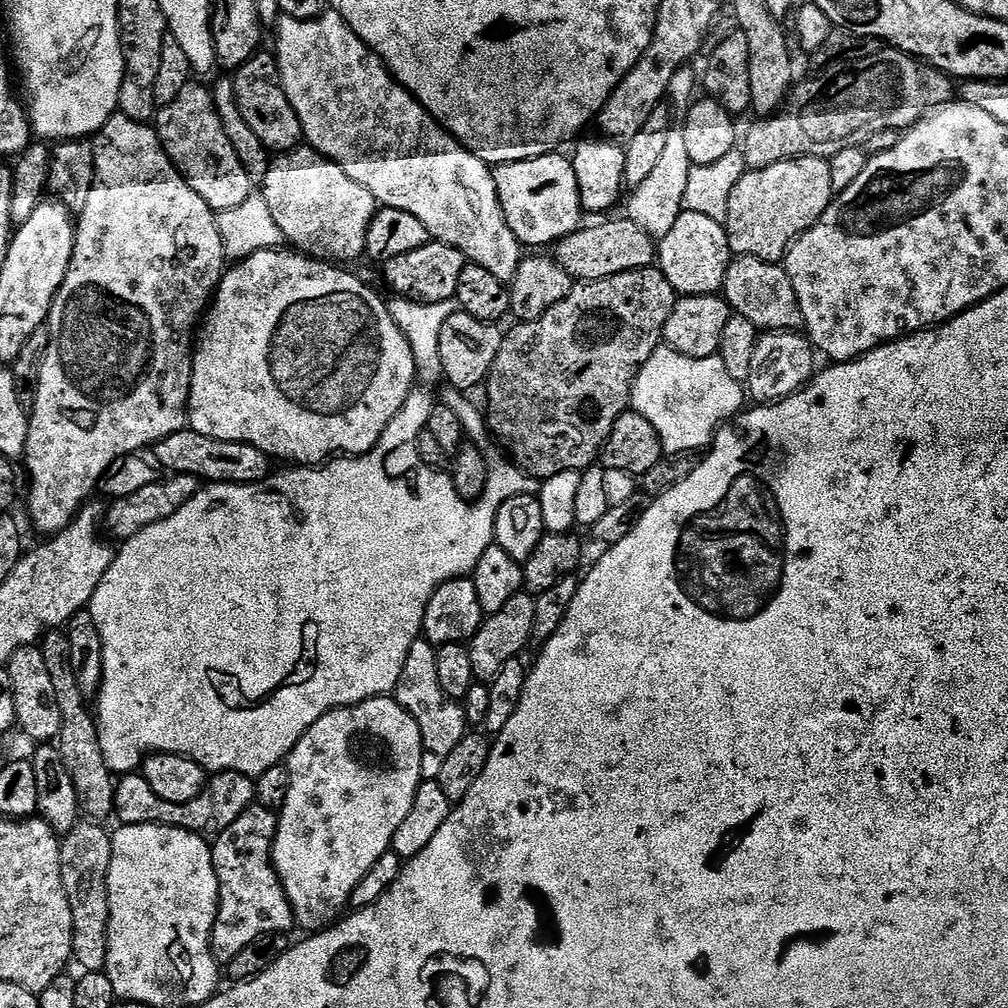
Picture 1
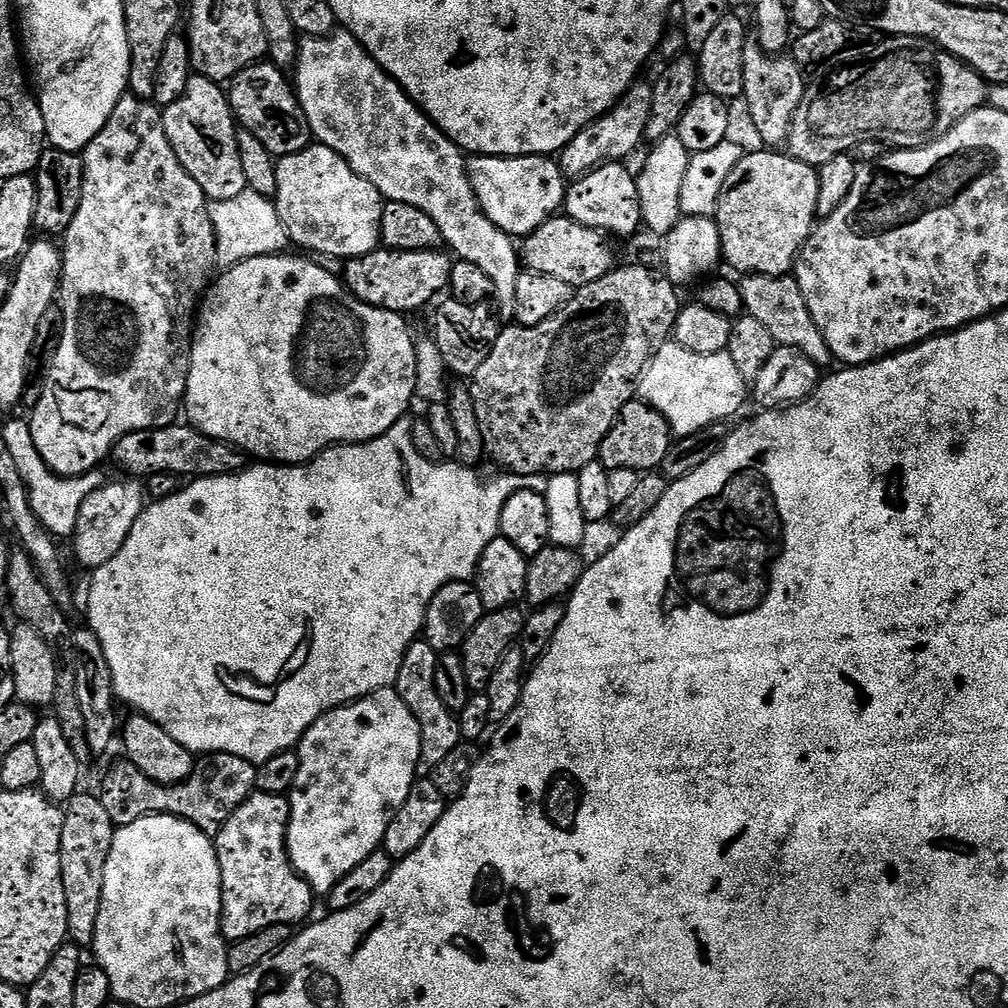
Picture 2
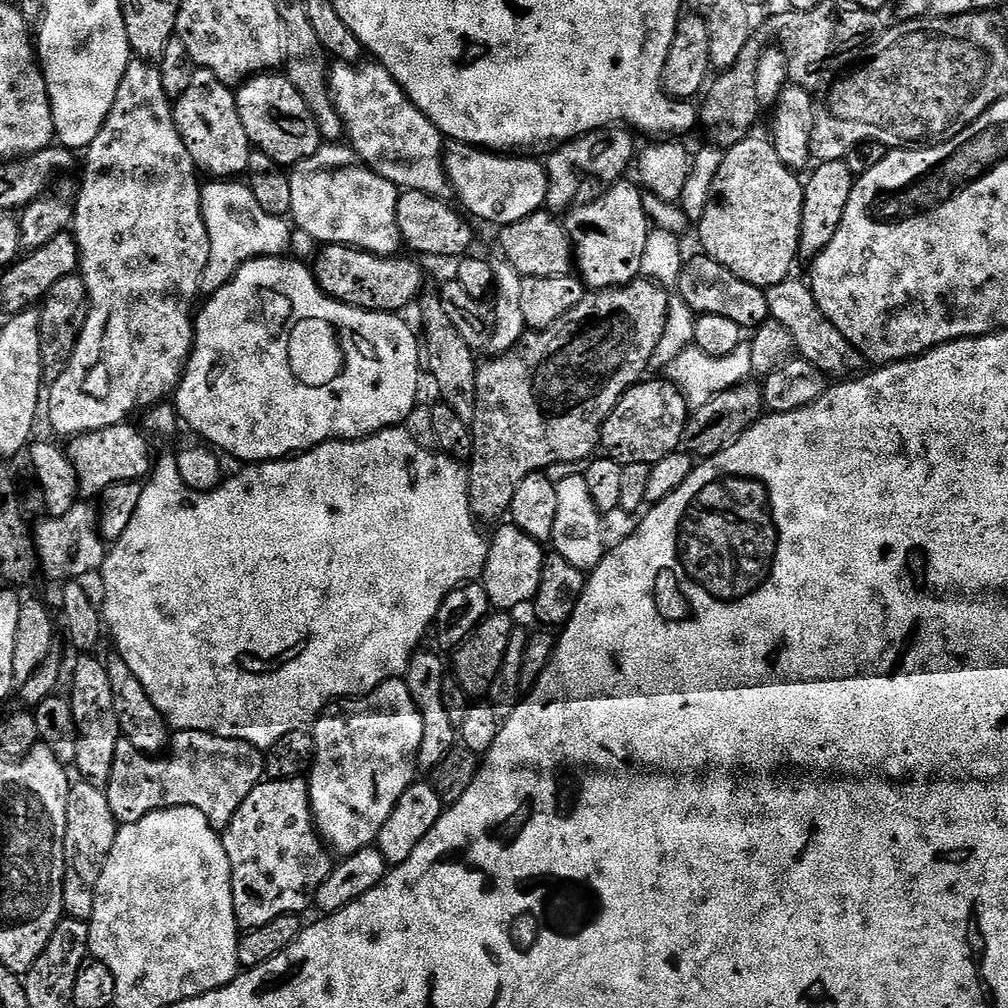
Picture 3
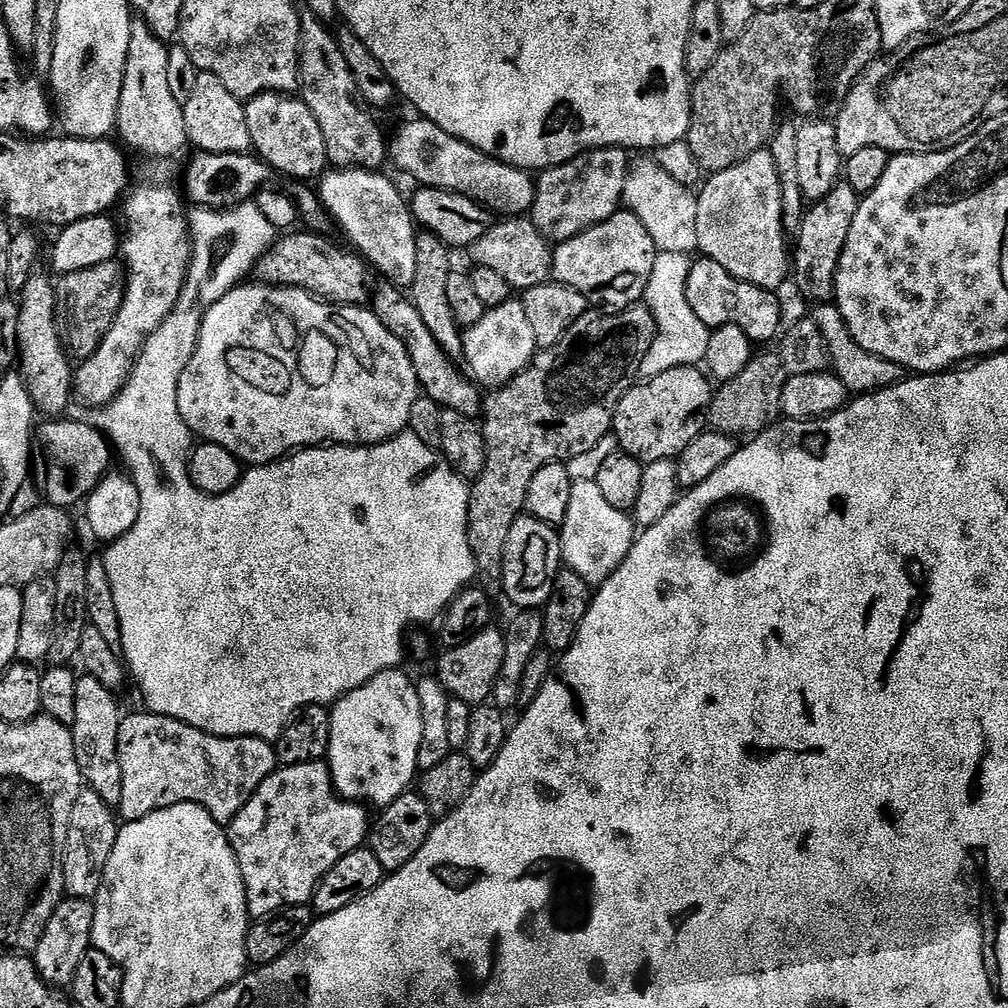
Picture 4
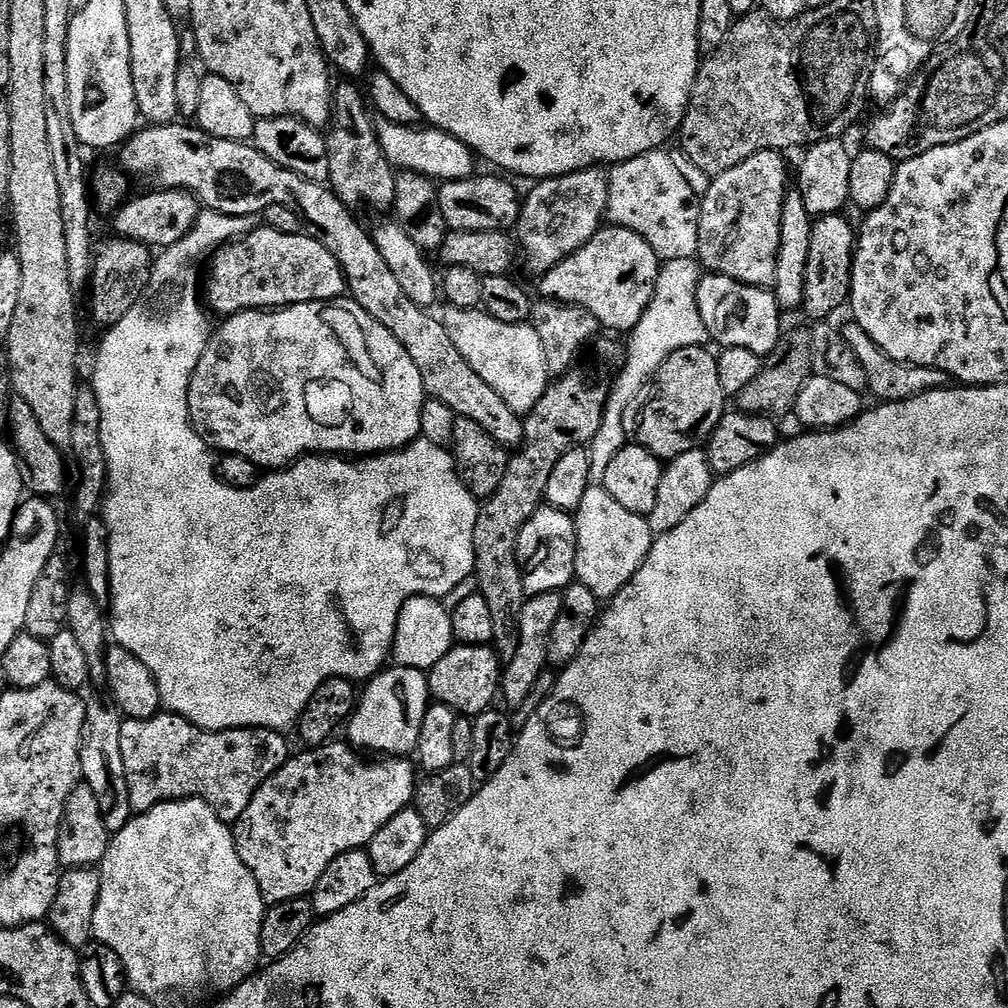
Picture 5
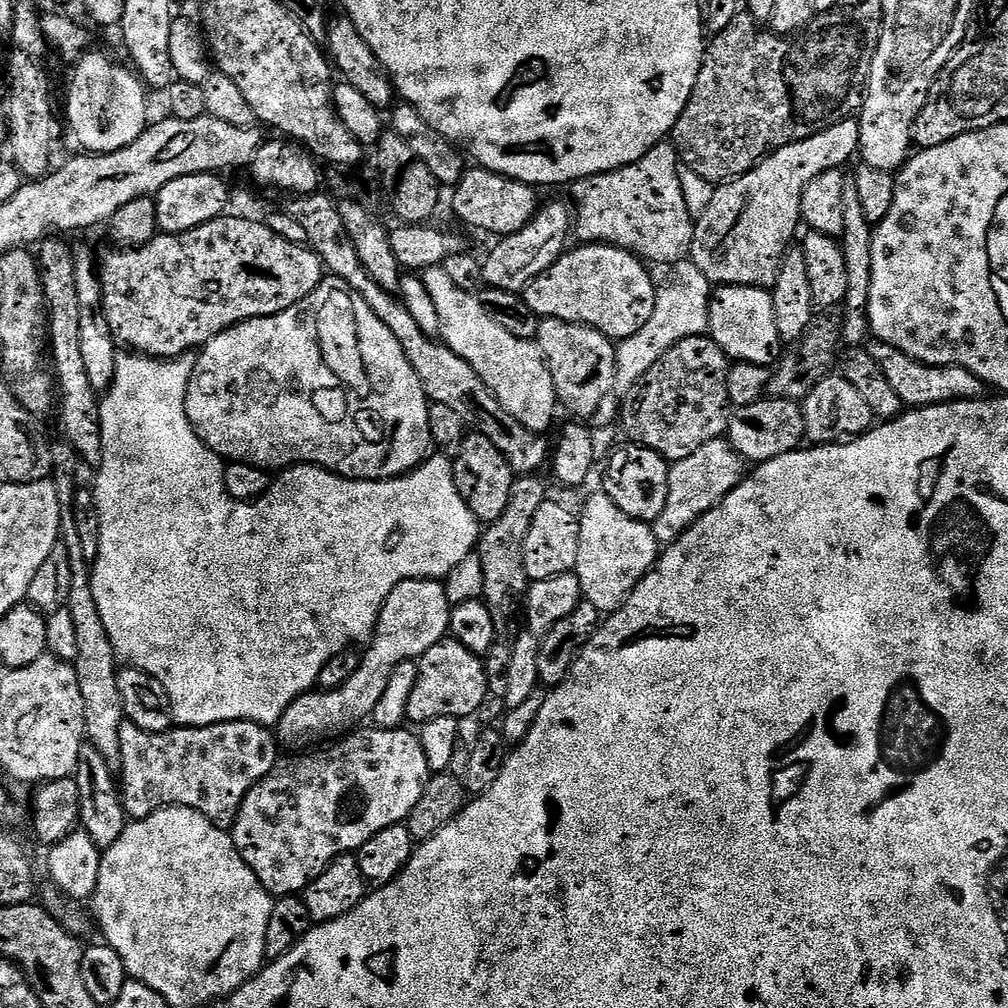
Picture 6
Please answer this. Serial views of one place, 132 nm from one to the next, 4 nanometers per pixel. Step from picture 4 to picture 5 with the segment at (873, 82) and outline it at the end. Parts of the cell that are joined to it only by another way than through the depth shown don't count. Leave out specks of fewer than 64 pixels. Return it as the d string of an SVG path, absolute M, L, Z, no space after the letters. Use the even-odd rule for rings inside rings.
M927 67L919 68L915 76L907 81L900 96L881 111L884 112L881 116L873 118L872 125L868 128L868 142L866 142L869 149L881 151L895 162L903 162L918 154L926 154L926 150L934 150L938 146L946 146L970 138L986 127L978 122L954 128L941 127L936 120L932 120L928 112L928 103L924 100L928 96L931 81L932 72Z

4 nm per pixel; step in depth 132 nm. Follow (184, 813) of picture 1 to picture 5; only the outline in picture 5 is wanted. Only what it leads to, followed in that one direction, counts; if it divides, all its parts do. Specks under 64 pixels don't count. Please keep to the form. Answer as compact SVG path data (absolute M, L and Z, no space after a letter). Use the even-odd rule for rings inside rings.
M157 714L145 720L125 719L121 726L121 752L131 811L149 812L154 806L169 804L172 800L201 800L217 814L223 813L223 808L229 808L232 814L243 812L262 782L269 780L284 764L286 753L280 736L275 728L207 732L186 718L171 714ZM212 791L221 792L221 796L212 796Z

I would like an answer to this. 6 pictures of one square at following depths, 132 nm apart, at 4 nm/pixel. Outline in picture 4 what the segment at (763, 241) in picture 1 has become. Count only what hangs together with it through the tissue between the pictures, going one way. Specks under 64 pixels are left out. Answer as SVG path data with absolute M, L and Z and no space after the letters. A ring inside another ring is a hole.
M766 150L750 154L721 172L711 173L703 181L704 189L699 189L698 202L698 252L708 257L734 278L750 282L759 288L780 290L784 279L790 276L790 248L784 245L784 215L782 214L782 194L778 174L774 170L774 158Z

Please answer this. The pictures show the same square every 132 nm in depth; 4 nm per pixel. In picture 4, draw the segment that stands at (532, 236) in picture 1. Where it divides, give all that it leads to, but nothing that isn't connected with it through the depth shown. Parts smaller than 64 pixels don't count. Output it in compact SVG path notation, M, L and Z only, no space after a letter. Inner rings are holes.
M415 118L404 124L390 140L390 160L408 176L413 176L417 185L425 188L441 188L457 192L466 198L483 204L489 212L504 218L520 218L531 213L536 180L523 168L503 164L493 156L487 156L470 146L465 140L446 134L434 122Z

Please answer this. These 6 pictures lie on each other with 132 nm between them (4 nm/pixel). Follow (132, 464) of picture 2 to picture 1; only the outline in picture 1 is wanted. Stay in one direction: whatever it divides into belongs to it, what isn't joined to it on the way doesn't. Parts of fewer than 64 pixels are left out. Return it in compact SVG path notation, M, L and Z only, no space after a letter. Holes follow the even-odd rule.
M191 430L175 432L166 437L155 445L154 452L161 460L159 463L165 469L169 468L169 473L179 474L182 476L198 476L204 482L219 482L221 484L257 484L260 480L264 480L270 475L270 457L262 450L258 450L249 444L239 444L238 442L226 442L225 440L211 440L202 434Z

